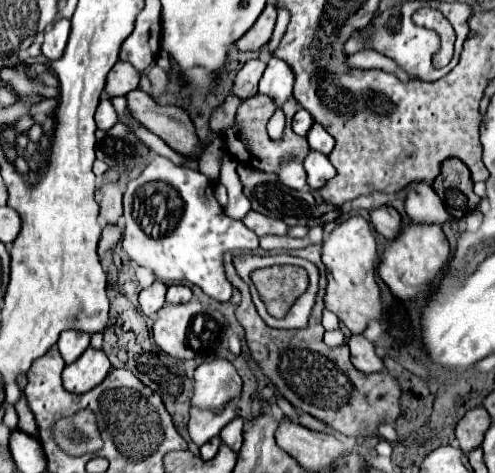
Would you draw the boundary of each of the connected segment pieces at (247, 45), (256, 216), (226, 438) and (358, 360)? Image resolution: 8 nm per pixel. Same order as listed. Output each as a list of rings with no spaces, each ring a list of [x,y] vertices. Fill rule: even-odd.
[[[267,5],[259,15],[259,21],[255,21],[255,25],[241,37],[241,41],[237,41],[239,51],[257,51],[263,45],[267,45],[275,27],[275,19],[277,19],[275,5]]]
[[[249,211],[247,217],[243,219],[243,223],[253,233],[257,233],[259,237],[265,237],[265,235],[287,235],[289,233],[289,227],[283,221],[267,217],[267,215],[261,215],[261,213],[255,213],[255,211]]]
[[[235,417],[235,419],[233,419],[229,425],[225,425],[223,431],[221,431],[223,443],[227,443],[233,451],[239,451],[241,445],[243,445],[243,423],[245,423],[243,417]]]
[[[351,335],[347,345],[351,349],[351,361],[359,371],[379,373],[385,369],[383,359],[375,353],[375,345],[369,339],[365,339],[363,335]]]

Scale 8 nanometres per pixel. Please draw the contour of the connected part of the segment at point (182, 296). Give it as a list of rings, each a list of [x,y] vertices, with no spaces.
[[[171,285],[167,289],[167,303],[179,305],[179,303],[187,303],[187,301],[191,301],[191,289],[189,287],[185,287],[185,285]]]

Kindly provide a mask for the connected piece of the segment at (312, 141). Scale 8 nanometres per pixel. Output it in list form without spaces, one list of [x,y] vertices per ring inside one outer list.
[[[313,123],[313,127],[309,129],[307,133],[307,141],[309,141],[309,147],[315,149],[315,151],[321,151],[325,155],[329,155],[333,151],[333,137],[319,125],[319,123]]]

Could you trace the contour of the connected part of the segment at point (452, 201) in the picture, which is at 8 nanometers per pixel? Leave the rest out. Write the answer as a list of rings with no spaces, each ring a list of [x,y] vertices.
[[[447,159],[441,167],[439,177],[433,181],[435,193],[447,205],[447,211],[461,219],[469,215],[479,205],[479,197],[473,193],[473,181],[469,169],[459,159]]]

